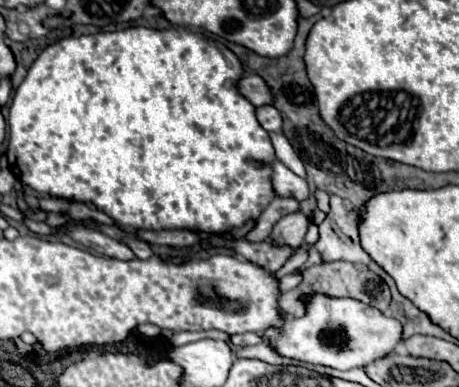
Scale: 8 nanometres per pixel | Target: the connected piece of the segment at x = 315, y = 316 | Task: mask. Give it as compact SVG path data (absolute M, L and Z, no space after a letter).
M326 294L302 296L306 306L306 314L296 318L286 312L280 312L282 328L266 328L264 340L272 346L280 356L322 364L336 370L350 370L356 366L366 366L368 362L390 354L392 348L400 342L402 326L398 320L384 316L380 310L372 306L364 306L352 298L330 298Z

